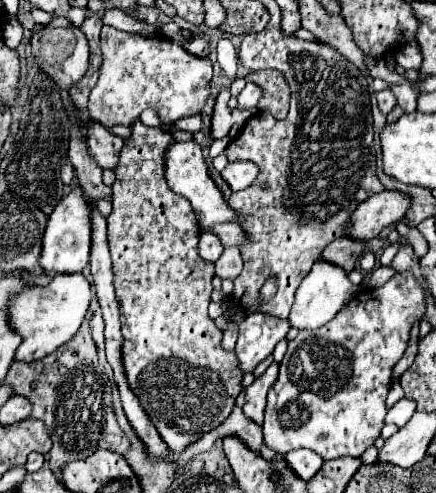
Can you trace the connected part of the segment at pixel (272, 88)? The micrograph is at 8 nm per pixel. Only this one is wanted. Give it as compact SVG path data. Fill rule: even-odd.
M275 70L249 72L247 82L253 82L265 90L265 98L259 102L259 110L269 110L277 120L283 120L289 112L289 86Z

